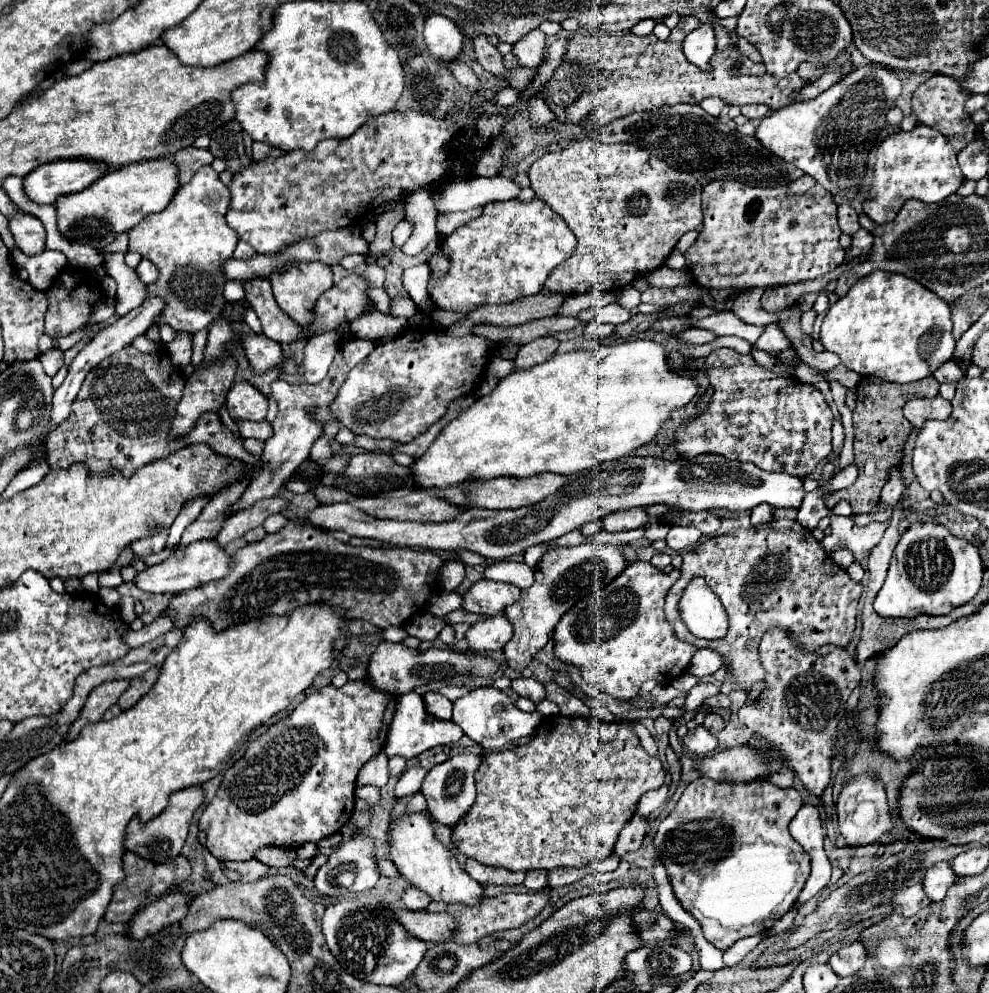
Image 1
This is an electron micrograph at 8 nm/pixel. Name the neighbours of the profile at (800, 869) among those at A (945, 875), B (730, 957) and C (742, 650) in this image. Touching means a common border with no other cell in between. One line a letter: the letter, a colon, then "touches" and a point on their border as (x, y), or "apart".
A: apart
B: touches (744, 937)
C: apart

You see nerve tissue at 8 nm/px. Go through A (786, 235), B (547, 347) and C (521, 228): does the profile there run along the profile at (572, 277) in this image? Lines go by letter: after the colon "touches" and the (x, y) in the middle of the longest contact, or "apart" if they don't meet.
A: touches (701, 208)
B: apart
C: touches (569, 229)

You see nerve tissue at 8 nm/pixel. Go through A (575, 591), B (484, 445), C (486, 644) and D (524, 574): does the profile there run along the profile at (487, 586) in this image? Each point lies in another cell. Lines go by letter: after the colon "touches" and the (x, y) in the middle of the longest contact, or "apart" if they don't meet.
A: touches (513, 602)
B: apart
C: touches (494, 615)
D: touches (502, 581)

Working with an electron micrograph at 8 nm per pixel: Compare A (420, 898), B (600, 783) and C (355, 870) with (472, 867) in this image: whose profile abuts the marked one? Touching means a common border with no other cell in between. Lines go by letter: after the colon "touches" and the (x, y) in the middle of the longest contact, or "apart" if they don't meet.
A: apart
B: touches (496, 865)
C: apart

